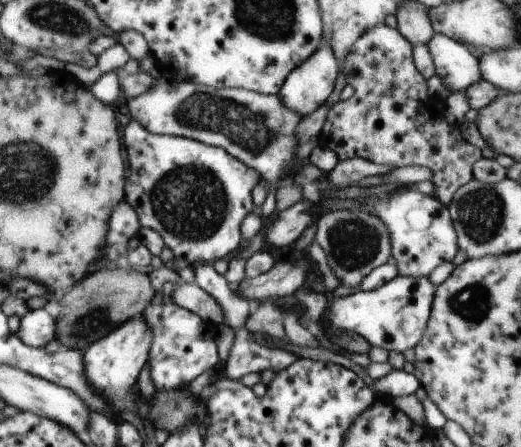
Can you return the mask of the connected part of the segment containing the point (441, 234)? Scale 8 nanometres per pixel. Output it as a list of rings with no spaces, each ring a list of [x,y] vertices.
[[[403,190],[401,194],[391,192],[387,198],[369,196],[365,206],[377,216],[389,232],[392,260],[397,264],[401,276],[429,276],[440,265],[452,262],[459,250],[458,234],[450,210],[443,206],[437,197],[425,196],[417,190]]]

